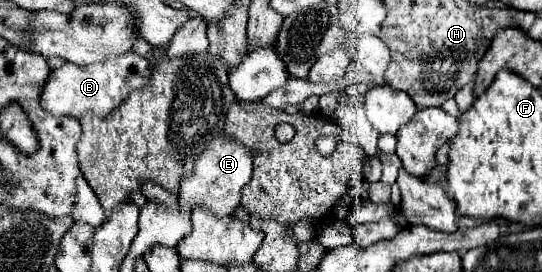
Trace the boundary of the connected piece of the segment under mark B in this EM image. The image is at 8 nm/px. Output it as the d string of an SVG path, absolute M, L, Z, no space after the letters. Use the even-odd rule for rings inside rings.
M136 52L110 56L108 60L90 66L76 66L72 62L66 62L62 68L52 70L42 90L40 104L46 112L54 116L80 118L82 114L90 112L100 118L106 118L108 112L114 112L130 92L144 88L148 82L150 82L150 62Z

